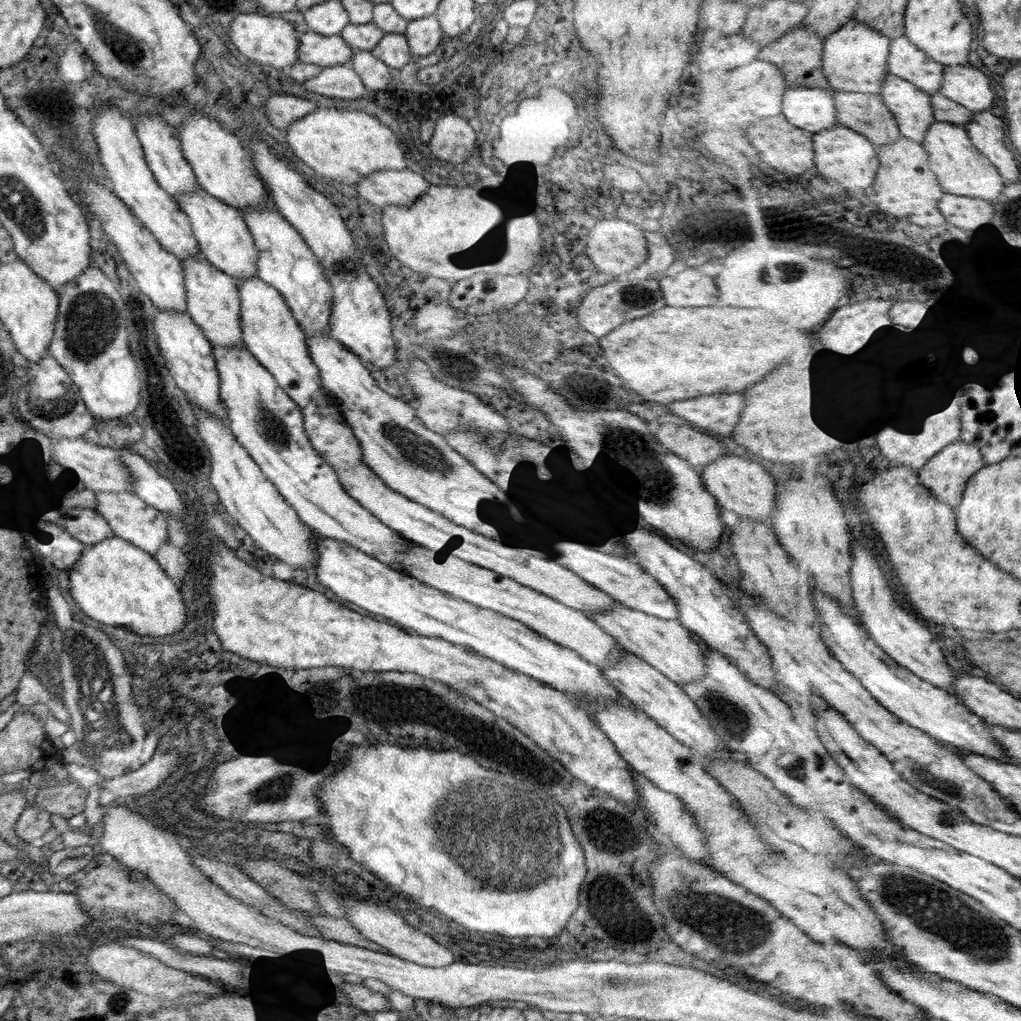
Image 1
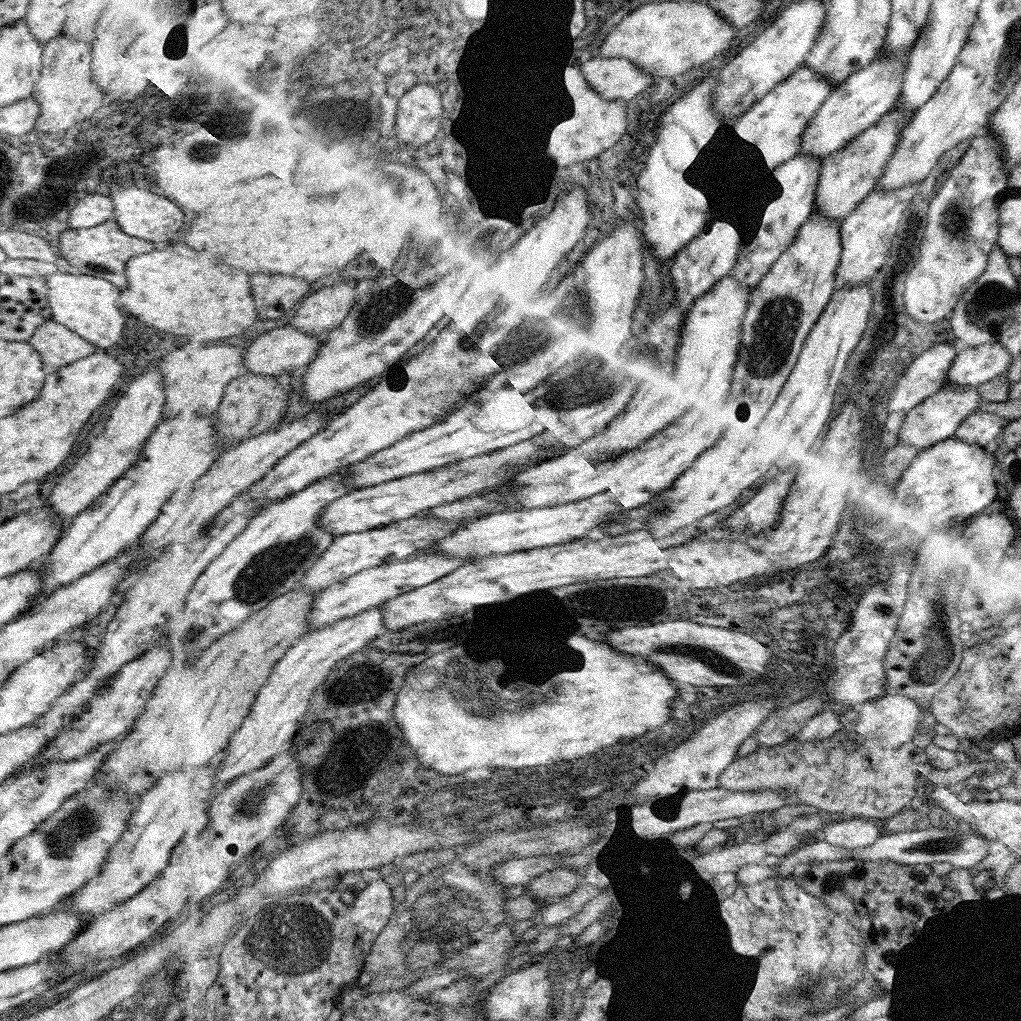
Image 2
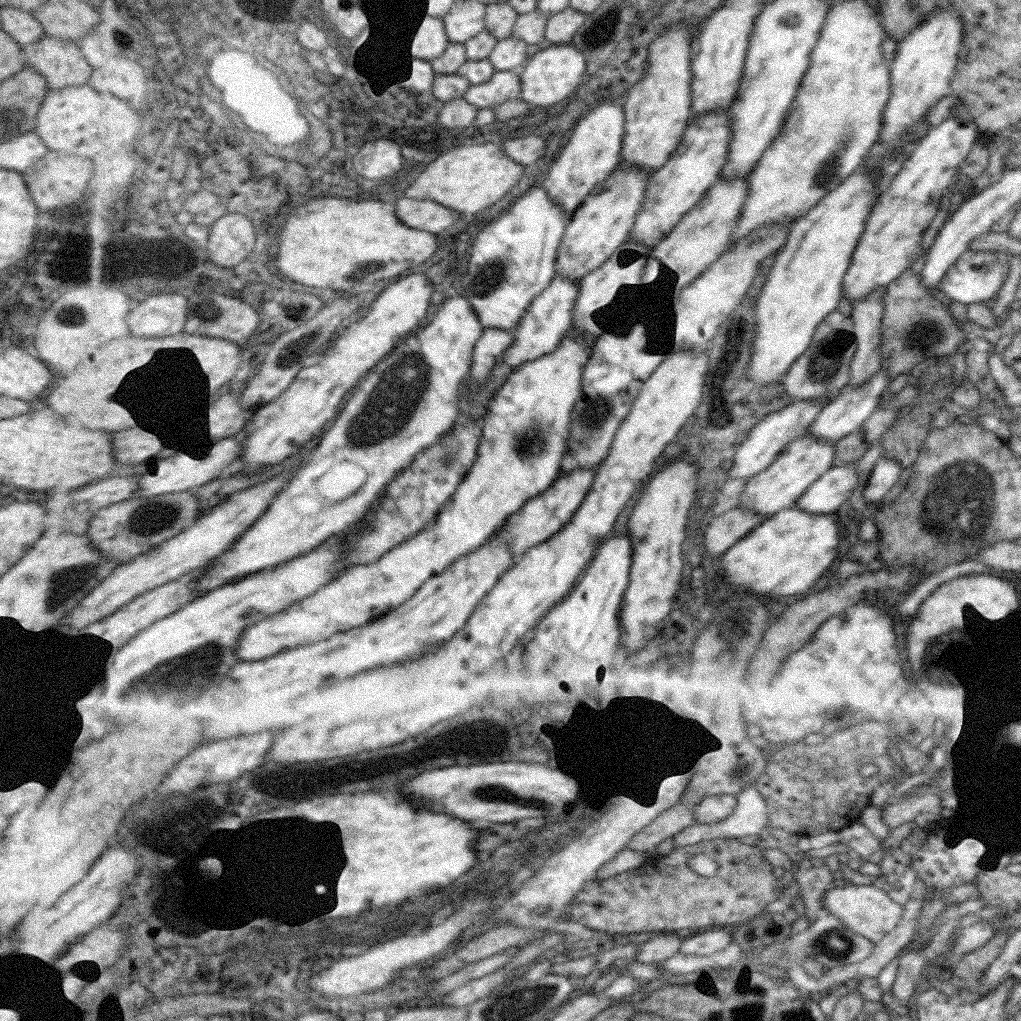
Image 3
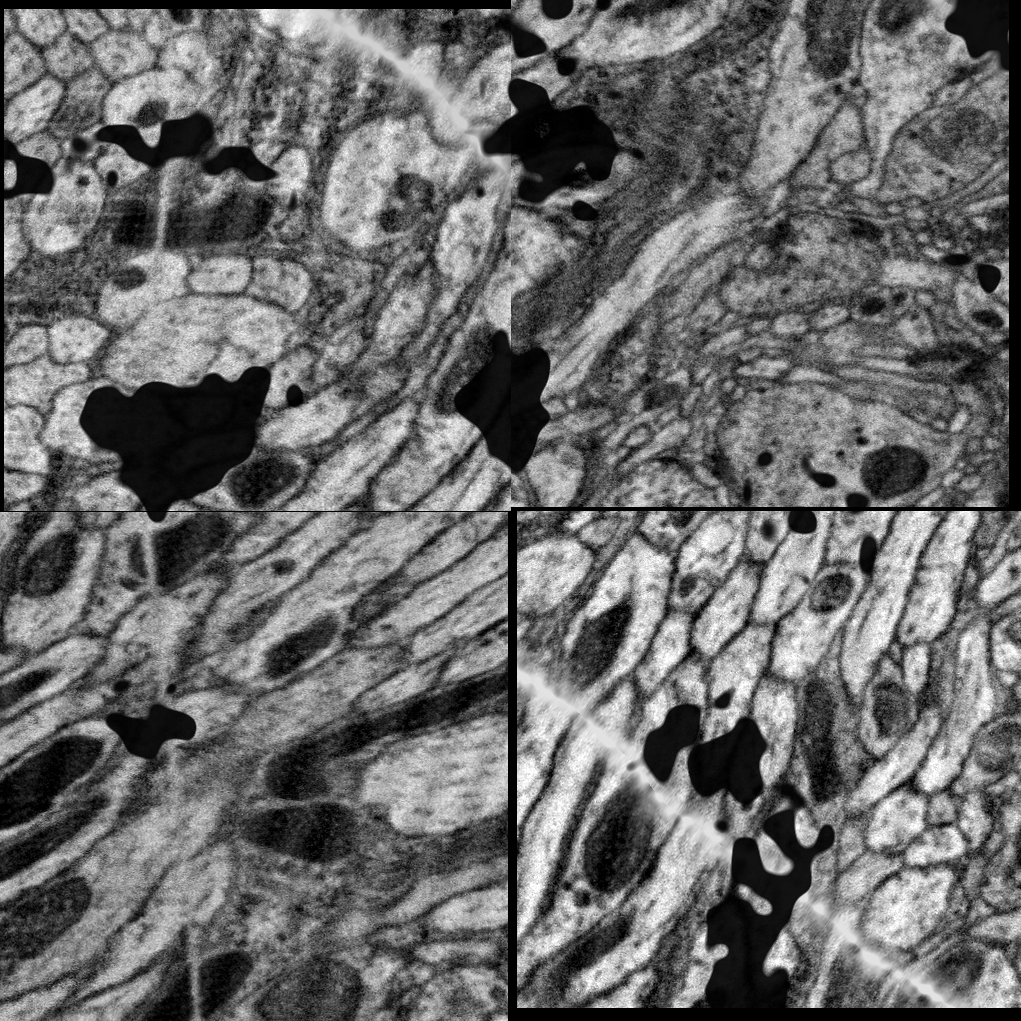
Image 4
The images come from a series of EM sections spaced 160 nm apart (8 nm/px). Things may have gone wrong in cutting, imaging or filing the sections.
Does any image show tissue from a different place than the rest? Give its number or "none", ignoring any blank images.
none

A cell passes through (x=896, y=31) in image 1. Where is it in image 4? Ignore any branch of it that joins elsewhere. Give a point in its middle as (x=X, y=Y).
(x=18, y=65)

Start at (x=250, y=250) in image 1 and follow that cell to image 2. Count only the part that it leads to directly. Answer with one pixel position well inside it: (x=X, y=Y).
(x=859, y=101)

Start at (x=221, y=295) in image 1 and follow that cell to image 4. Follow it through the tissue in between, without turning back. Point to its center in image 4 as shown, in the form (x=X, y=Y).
(x=786, y=577)

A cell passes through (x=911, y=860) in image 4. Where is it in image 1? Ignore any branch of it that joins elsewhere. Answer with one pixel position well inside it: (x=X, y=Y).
(x=87, y=526)

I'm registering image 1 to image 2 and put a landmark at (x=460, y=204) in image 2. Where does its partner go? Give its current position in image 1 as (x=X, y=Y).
(x=571, y=316)

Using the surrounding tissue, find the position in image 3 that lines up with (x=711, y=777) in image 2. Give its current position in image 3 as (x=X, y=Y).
(x=546, y=916)

